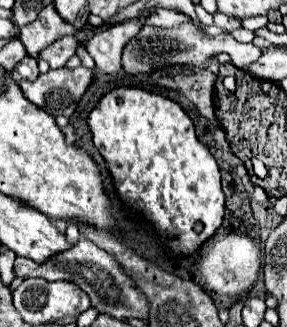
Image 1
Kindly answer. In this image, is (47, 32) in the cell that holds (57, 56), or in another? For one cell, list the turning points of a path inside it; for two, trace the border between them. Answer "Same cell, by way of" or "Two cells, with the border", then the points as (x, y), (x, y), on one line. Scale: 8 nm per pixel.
Two cells, with the border (37, 58), (38, 53), (43, 48), (46, 48), (50, 43), (53, 43), (55, 40), (58, 40), (59, 38), (62, 38), (66, 35), (75, 35)

